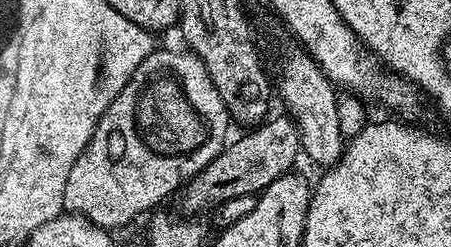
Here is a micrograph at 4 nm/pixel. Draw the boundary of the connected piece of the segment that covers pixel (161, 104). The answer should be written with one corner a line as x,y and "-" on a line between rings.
161,50
149,53
127,84
116,89
105,104
104,112
93,128
93,137
79,154
75,166
71,166
71,174
67,177
63,191
66,213
85,216
92,224
106,230
121,228
136,216
144,217
150,210
161,206
156,204
163,203
169,195
172,197
225,148
225,135
231,127
231,119
207,66
193,51

